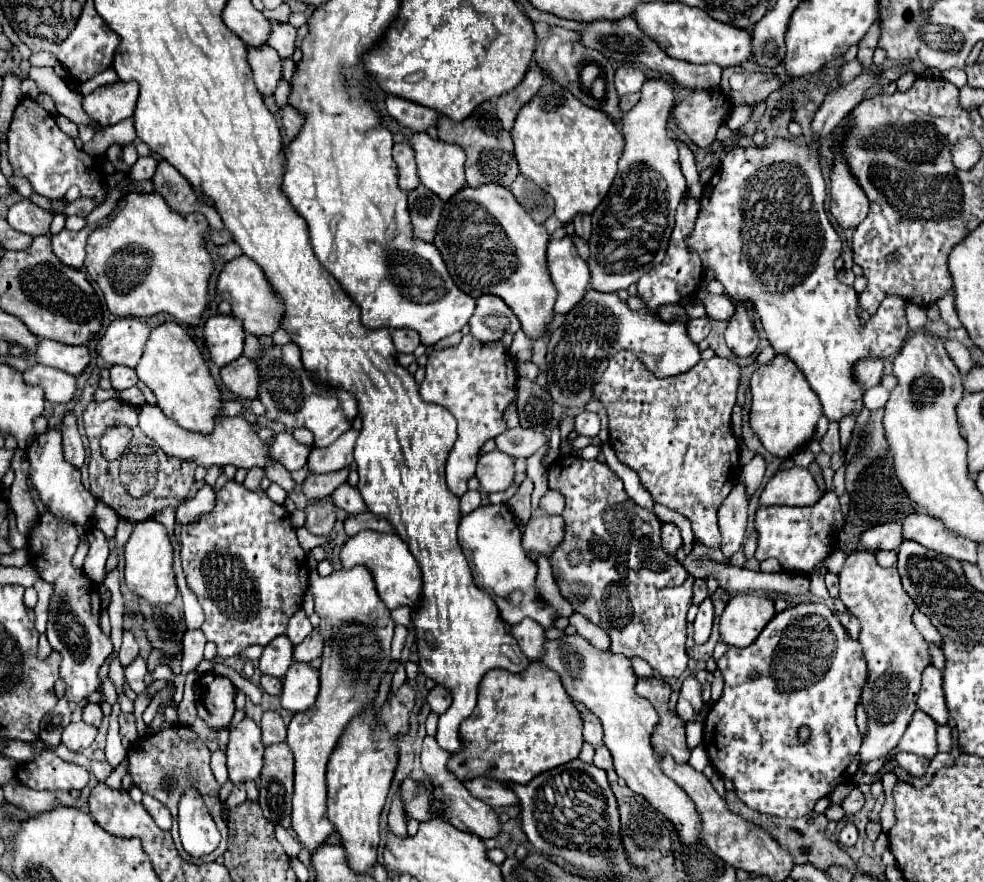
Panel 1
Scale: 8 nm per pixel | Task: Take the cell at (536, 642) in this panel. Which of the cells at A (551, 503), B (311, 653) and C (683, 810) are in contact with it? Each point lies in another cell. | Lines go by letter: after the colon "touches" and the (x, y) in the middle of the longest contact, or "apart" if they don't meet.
A: apart
B: apart
C: touches (542, 652)

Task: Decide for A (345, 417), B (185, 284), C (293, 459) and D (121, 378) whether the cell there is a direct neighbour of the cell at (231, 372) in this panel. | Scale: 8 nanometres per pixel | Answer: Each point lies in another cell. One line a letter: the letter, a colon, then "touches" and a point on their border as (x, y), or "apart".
A: touches (257, 378)
B: apart
C: apart
D: apart

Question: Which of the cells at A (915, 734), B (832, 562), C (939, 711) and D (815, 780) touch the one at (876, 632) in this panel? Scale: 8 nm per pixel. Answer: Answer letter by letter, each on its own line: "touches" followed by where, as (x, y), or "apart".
A: touches (896, 746)
B: touches (842, 564)
C: touches (920, 685)
D: touches (866, 668)

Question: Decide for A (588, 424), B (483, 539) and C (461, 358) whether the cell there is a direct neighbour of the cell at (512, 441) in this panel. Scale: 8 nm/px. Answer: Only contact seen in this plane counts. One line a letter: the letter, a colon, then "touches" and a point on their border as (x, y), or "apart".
A: apart
B: apart
C: touches (501, 433)

